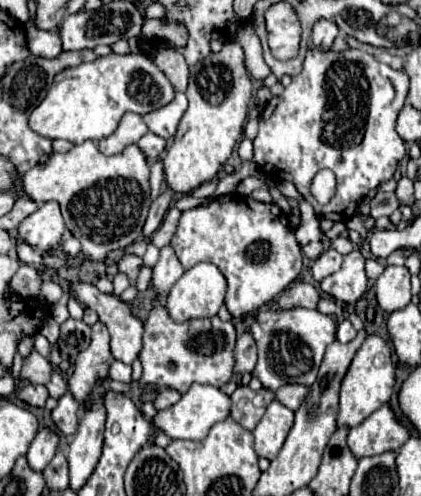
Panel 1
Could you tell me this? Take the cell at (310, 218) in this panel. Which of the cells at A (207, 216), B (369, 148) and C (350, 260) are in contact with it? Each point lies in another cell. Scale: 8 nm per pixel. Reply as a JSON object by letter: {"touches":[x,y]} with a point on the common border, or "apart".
{"A":{"touches":[296,238]},"B":{"touches":[312,207]},"C":"apart"}

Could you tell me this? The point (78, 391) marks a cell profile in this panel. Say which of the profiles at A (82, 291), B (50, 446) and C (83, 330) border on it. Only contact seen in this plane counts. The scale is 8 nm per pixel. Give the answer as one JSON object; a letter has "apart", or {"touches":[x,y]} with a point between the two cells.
{"A":{"touches":[109,337]},"B":"apart","C":{"touches":[88,344]}}

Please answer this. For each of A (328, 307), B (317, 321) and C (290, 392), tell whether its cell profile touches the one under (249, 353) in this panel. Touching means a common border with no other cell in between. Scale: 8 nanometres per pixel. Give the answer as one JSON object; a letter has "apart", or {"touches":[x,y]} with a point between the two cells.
{"A":"apart","B":{"touches":[256,347]},"C":"apart"}

